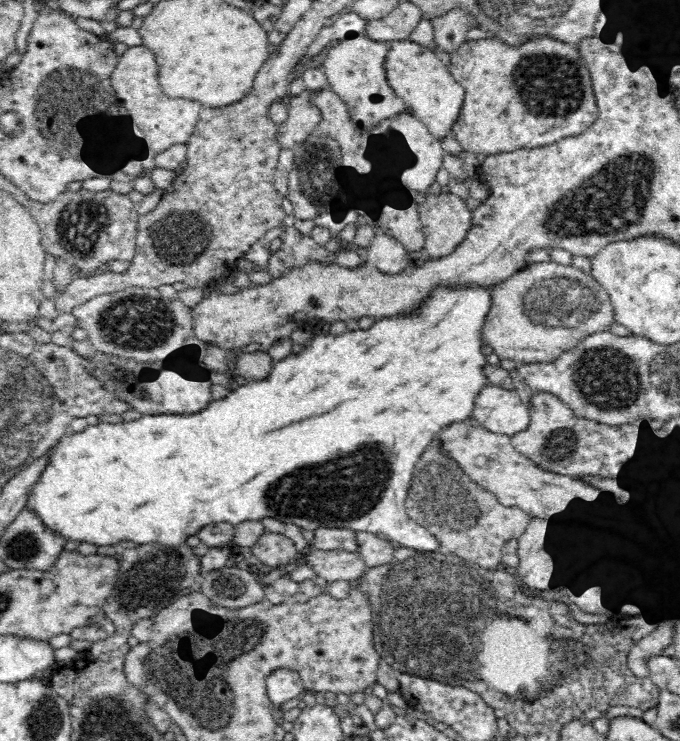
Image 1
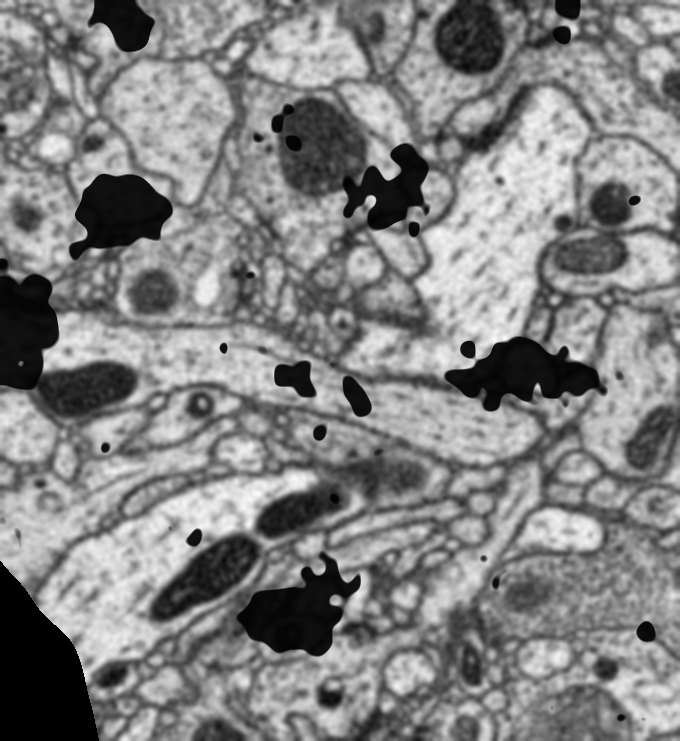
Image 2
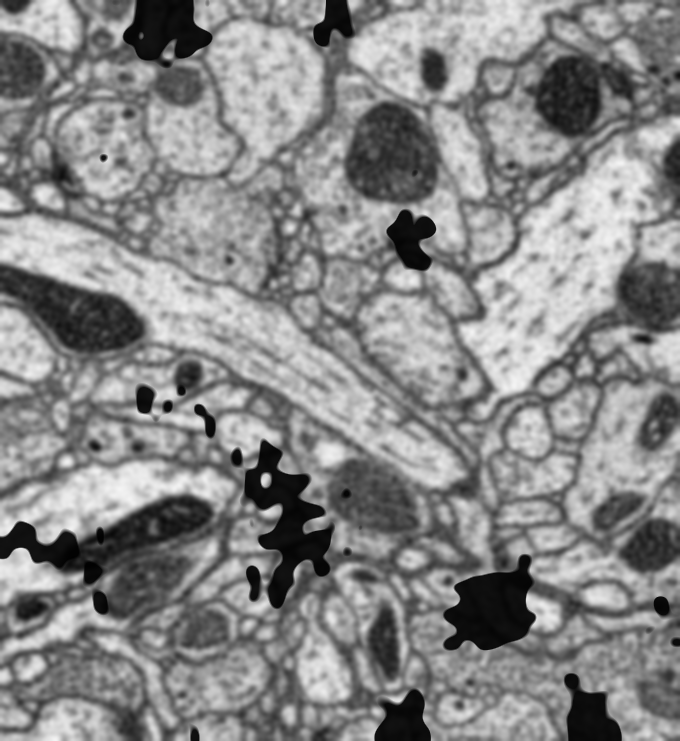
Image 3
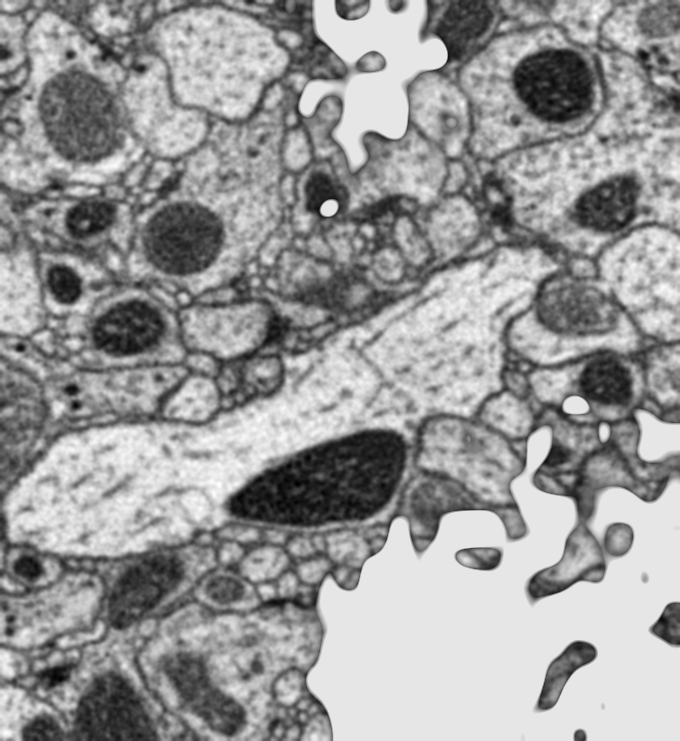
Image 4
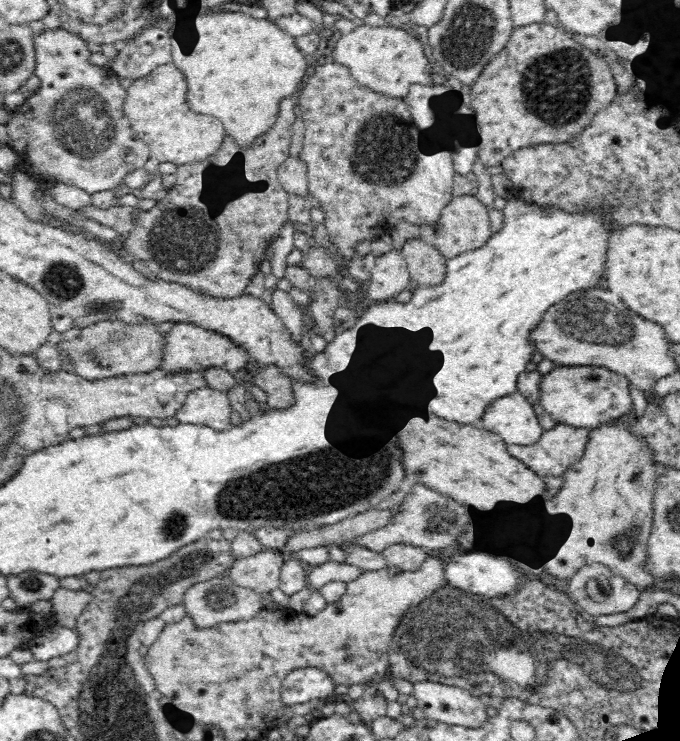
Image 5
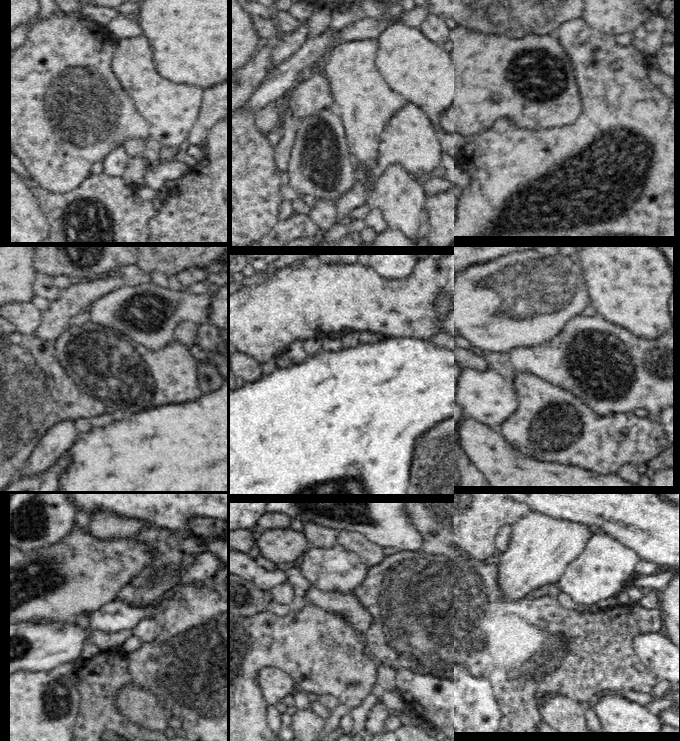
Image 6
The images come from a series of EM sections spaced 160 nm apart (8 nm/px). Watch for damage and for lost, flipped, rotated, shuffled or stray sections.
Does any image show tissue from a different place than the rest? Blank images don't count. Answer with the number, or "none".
none

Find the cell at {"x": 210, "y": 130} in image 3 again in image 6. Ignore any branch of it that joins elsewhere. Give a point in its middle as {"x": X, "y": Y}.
{"x": 172, "y": 110}

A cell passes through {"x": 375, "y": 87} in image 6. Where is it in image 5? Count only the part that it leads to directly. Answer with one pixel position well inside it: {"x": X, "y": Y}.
{"x": 383, "y": 58}

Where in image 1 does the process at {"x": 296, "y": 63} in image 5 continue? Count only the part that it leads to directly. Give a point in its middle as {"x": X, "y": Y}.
{"x": 207, "y": 52}

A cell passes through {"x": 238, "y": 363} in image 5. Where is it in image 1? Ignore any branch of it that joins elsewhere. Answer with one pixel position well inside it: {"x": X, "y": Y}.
{"x": 633, "y": 173}

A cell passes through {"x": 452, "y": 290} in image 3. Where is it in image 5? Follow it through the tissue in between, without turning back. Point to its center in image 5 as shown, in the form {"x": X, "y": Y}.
{"x": 427, "y": 266}

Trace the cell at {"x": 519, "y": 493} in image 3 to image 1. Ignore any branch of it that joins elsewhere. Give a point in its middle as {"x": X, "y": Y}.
{"x": 557, "y": 441}

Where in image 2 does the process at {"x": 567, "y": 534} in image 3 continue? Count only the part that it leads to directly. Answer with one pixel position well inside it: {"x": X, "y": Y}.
{"x": 579, "y": 468}

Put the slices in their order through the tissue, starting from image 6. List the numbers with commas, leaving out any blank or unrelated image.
6, 1, 4, 5, 2, 3

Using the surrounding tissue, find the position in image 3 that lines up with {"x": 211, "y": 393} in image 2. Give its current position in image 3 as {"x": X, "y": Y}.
{"x": 210, "y": 354}

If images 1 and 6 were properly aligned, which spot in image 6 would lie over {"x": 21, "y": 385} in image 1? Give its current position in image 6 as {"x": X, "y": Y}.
{"x": 21, "y": 381}

